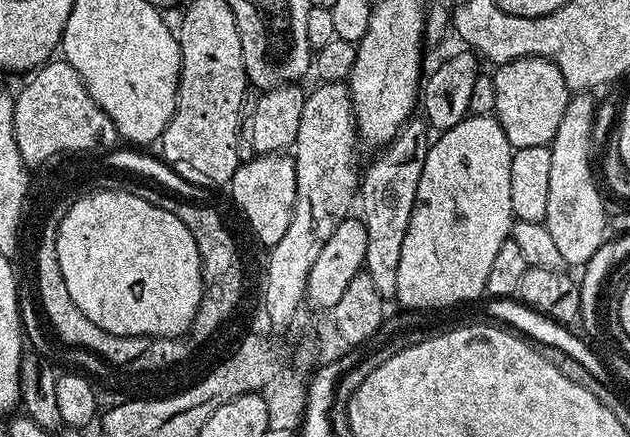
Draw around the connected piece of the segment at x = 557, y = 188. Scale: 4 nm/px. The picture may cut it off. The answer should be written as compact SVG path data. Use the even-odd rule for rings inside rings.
M579 91L572 96L571 102L565 107L565 115L561 115L561 127L549 146L553 155L553 171L549 171L549 211L546 226L549 235L557 242L564 262L568 266L583 267L591 256L603 245L609 233L609 209L603 206L603 197L595 186L597 173L591 170L591 132L595 129L594 96Z

